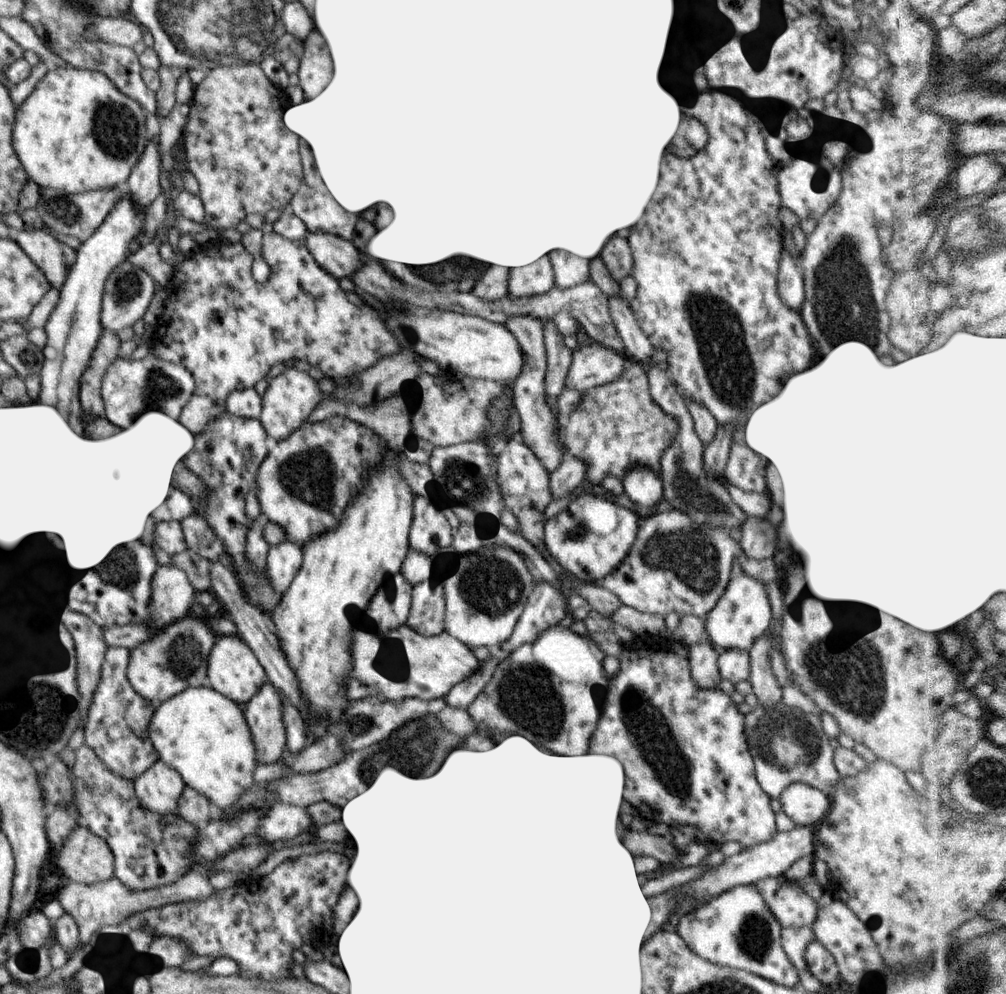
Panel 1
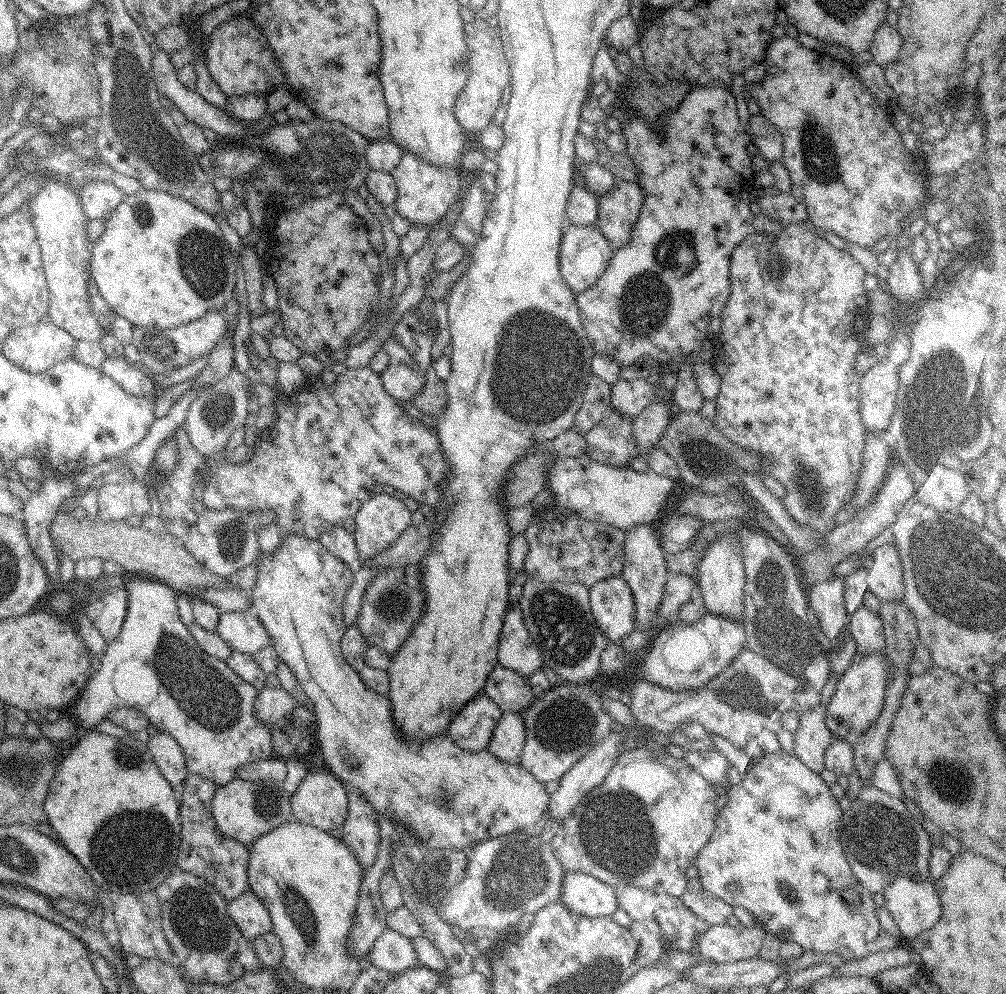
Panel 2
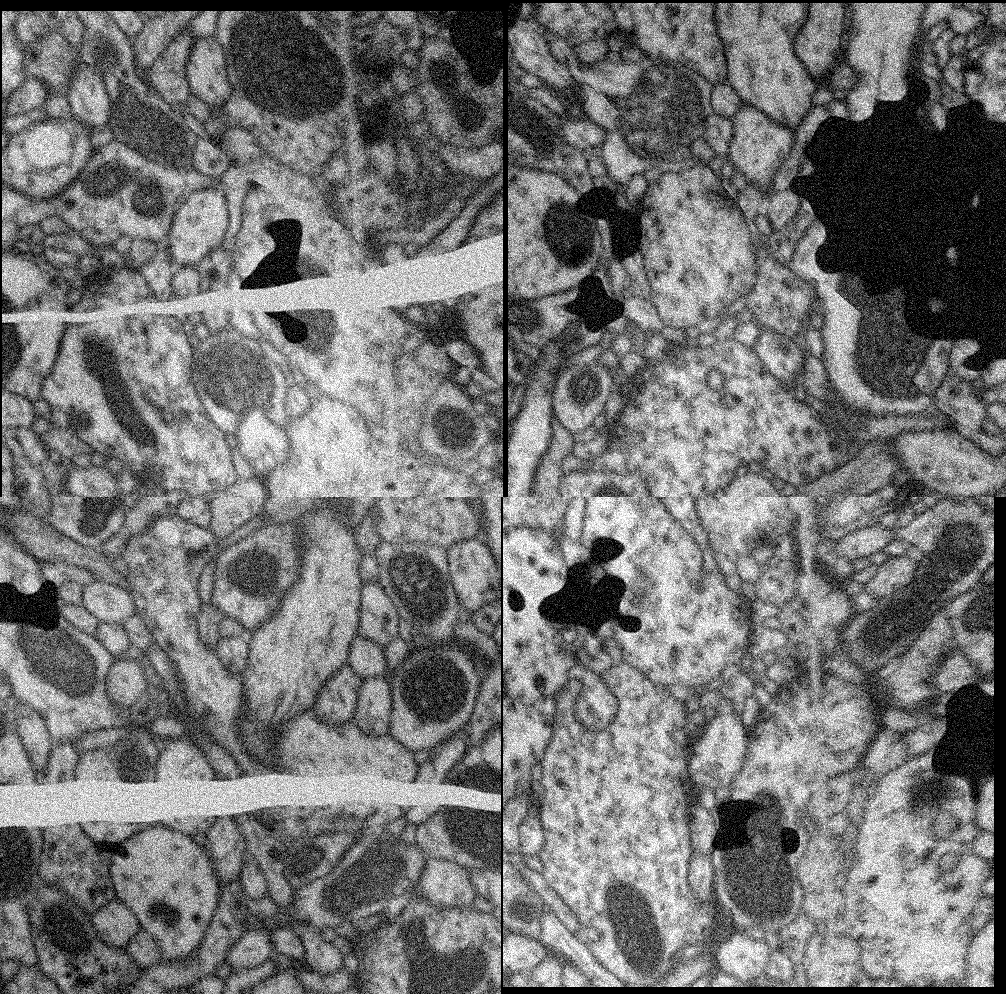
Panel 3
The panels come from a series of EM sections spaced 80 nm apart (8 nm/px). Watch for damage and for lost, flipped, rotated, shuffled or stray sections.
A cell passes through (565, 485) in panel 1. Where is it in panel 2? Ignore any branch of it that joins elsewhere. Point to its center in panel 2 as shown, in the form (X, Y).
(680, 589)

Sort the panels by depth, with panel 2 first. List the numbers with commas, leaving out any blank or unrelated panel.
2, 3, 1

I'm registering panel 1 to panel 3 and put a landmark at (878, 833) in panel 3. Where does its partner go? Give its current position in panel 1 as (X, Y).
(964, 270)

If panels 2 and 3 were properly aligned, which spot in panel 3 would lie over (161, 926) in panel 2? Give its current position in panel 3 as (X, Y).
(25, 934)

